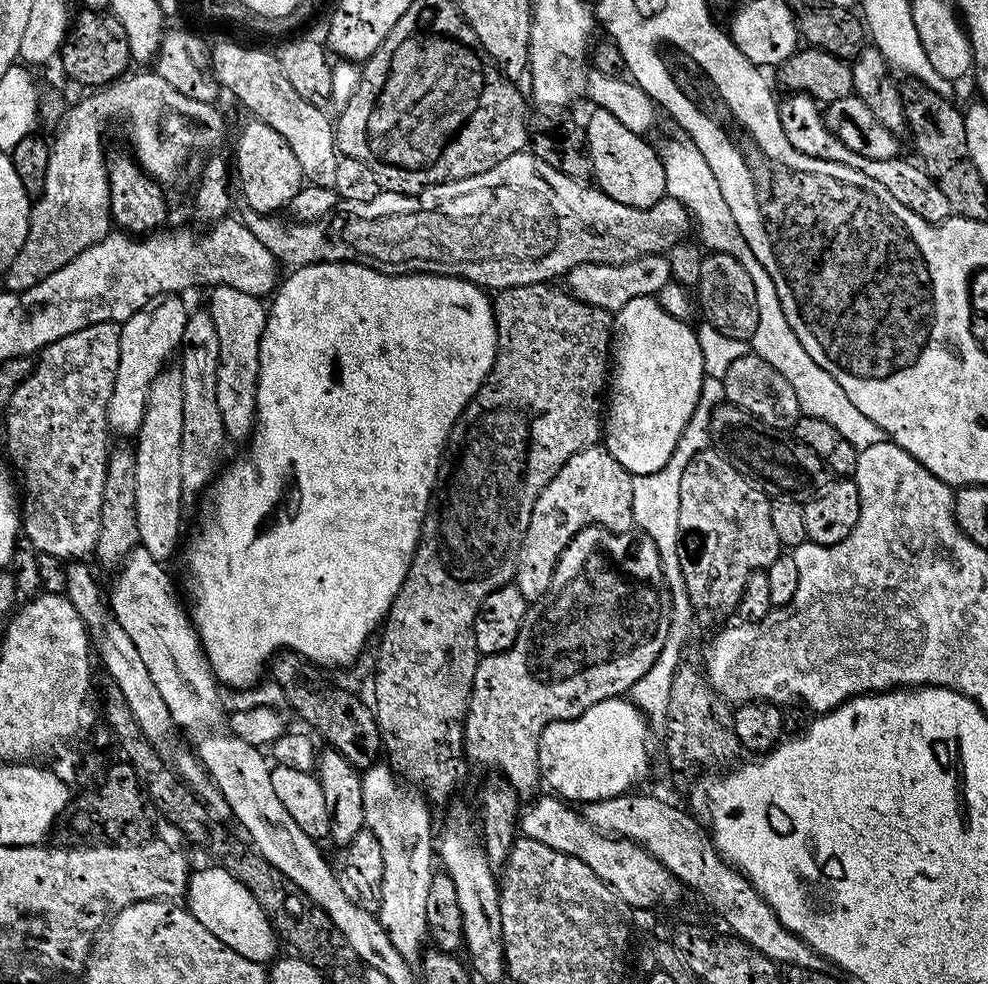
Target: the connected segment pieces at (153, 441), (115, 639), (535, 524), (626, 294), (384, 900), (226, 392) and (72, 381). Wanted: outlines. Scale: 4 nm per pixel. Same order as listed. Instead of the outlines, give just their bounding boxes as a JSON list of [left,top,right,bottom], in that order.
[[134,366,186,562],[63,562,174,742],[514,446,634,600],[566,252,673,313],[360,762,436,968],[210,284,268,441],[4,322,120,562]]

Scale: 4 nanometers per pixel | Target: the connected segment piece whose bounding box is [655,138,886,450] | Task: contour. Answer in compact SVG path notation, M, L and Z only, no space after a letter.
M680 139L664 140L655 145L662 170L666 170L666 193L688 209L695 231L696 228L700 231L699 239L705 249L730 254L738 258L742 266L746 266L746 274L750 274L754 282L754 294L758 294L758 330L754 330L752 335L751 351L770 362L770 366L774 366L774 370L778 370L778 374L790 382L794 394L798 394L803 415L830 422L830 426L834 426L834 430L838 430L838 434L842 434L842 438L846 438L846 442L858 450L878 446L878 442L886 438L882 426L866 418L866 414L862 414L862 410L858 410L858 406L846 398L846 390L842 390L842 386L838 386L838 382L834 382L834 378L830 378L830 374L826 374L826 370L822 370L822 366L818 366L818 362L806 354L806 346L798 342L798 334L790 330L790 322L786 322L786 314L782 314L782 302L770 274L766 274L766 266L762 266L762 262L754 258L754 250L746 246L746 238L742 238L738 222L734 222L734 214L730 214L730 206L726 206L726 198L722 198L722 190L718 187L718 178L714 178L714 170L710 170L710 162L702 158L702 150L698 150L694 141Z

